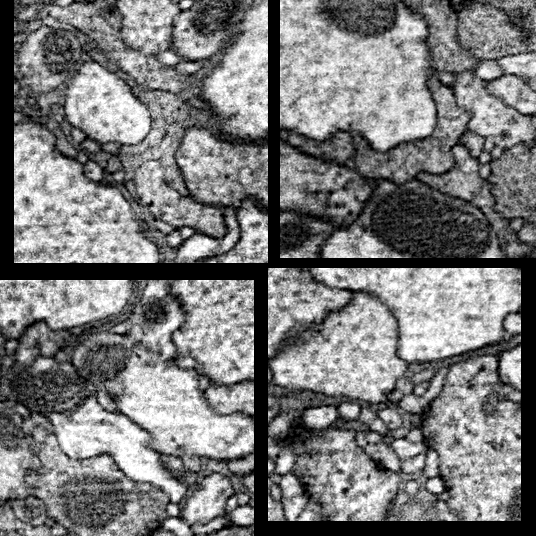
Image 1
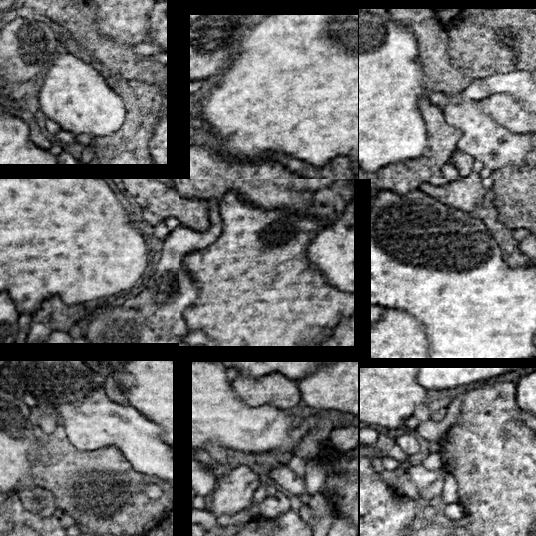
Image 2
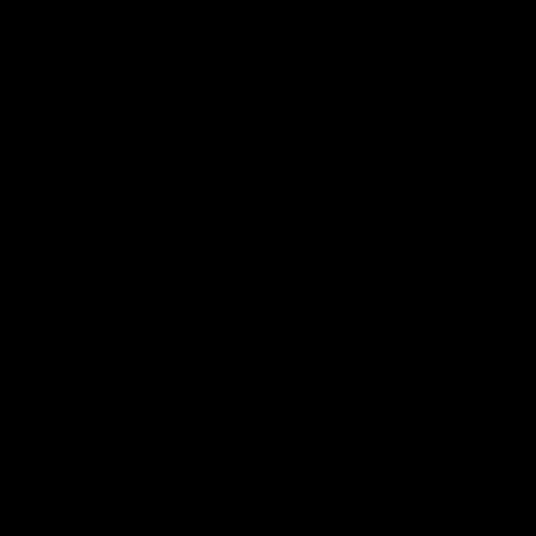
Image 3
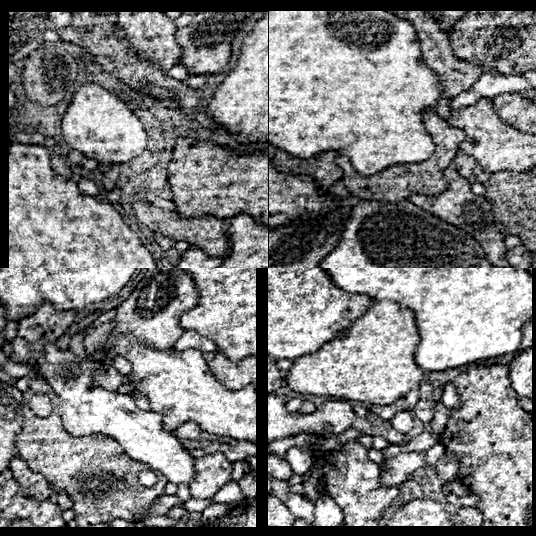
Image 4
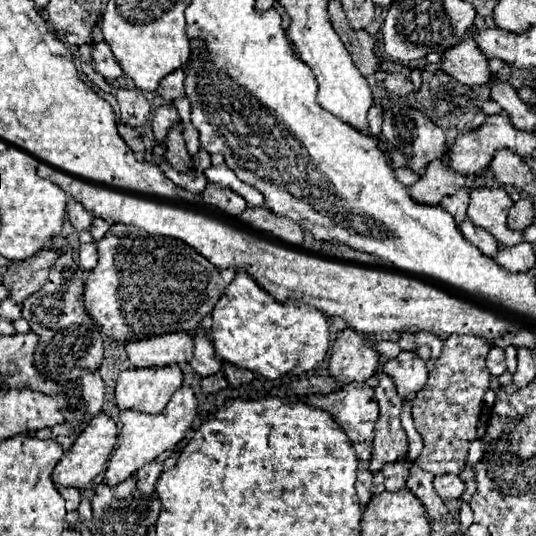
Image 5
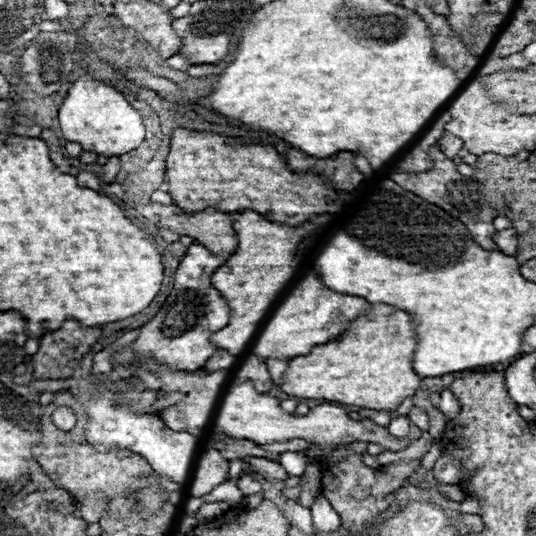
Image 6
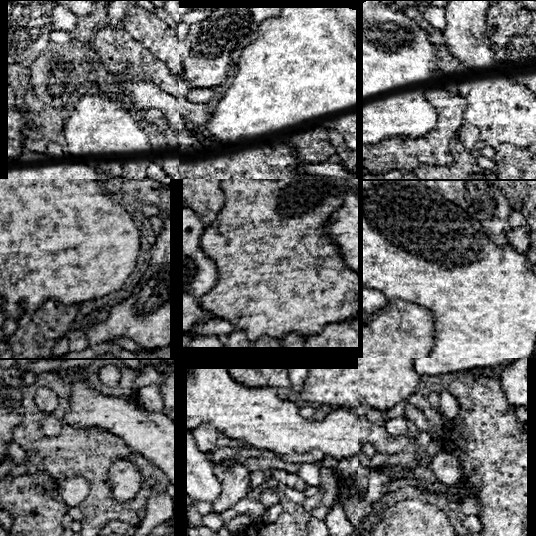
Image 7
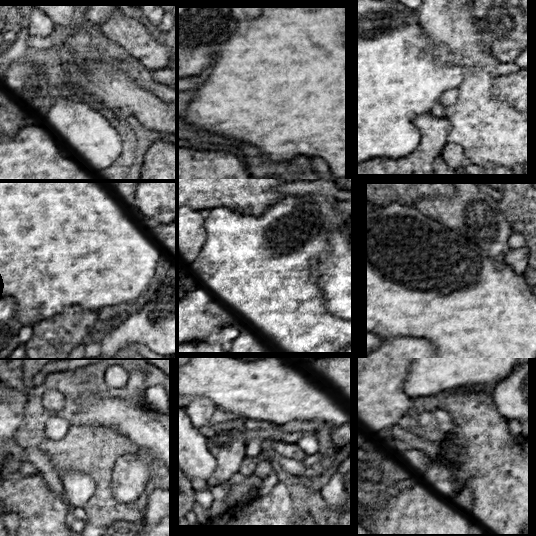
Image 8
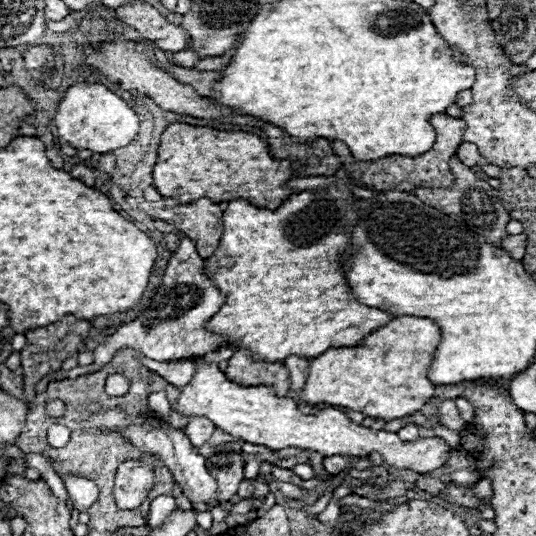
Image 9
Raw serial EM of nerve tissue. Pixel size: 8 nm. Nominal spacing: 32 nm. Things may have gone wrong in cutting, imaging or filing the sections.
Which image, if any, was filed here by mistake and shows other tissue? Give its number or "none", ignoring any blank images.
5

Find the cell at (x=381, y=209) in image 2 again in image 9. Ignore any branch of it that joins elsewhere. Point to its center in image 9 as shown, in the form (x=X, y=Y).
(x=413, y=262)

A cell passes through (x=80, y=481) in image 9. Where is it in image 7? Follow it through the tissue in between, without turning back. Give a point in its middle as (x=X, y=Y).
(x=74, y=491)

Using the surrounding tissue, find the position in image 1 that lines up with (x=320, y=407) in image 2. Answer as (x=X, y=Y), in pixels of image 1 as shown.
(x=292, y=387)

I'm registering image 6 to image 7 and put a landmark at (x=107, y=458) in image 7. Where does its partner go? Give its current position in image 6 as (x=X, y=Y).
(x=128, y=474)

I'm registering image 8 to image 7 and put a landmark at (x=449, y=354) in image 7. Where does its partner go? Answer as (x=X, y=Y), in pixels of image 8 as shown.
(x=424, y=372)

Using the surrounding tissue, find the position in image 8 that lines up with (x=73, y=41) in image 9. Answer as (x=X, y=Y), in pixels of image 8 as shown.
(x=58, y=58)

